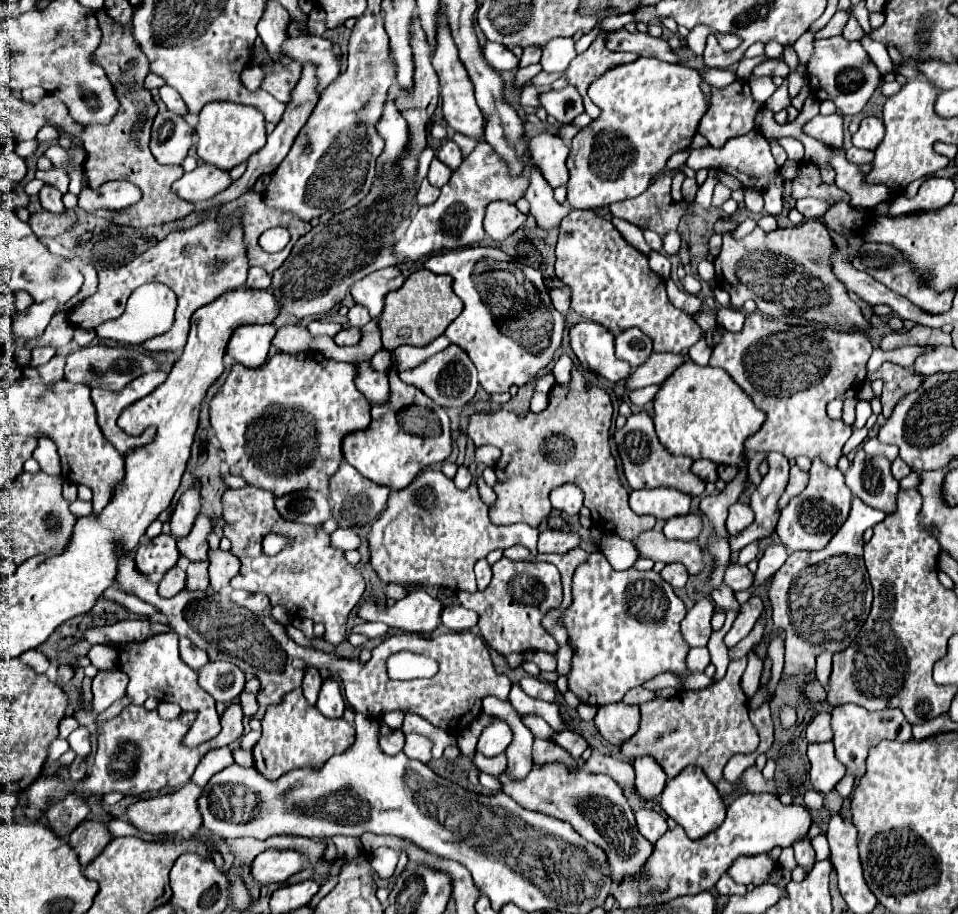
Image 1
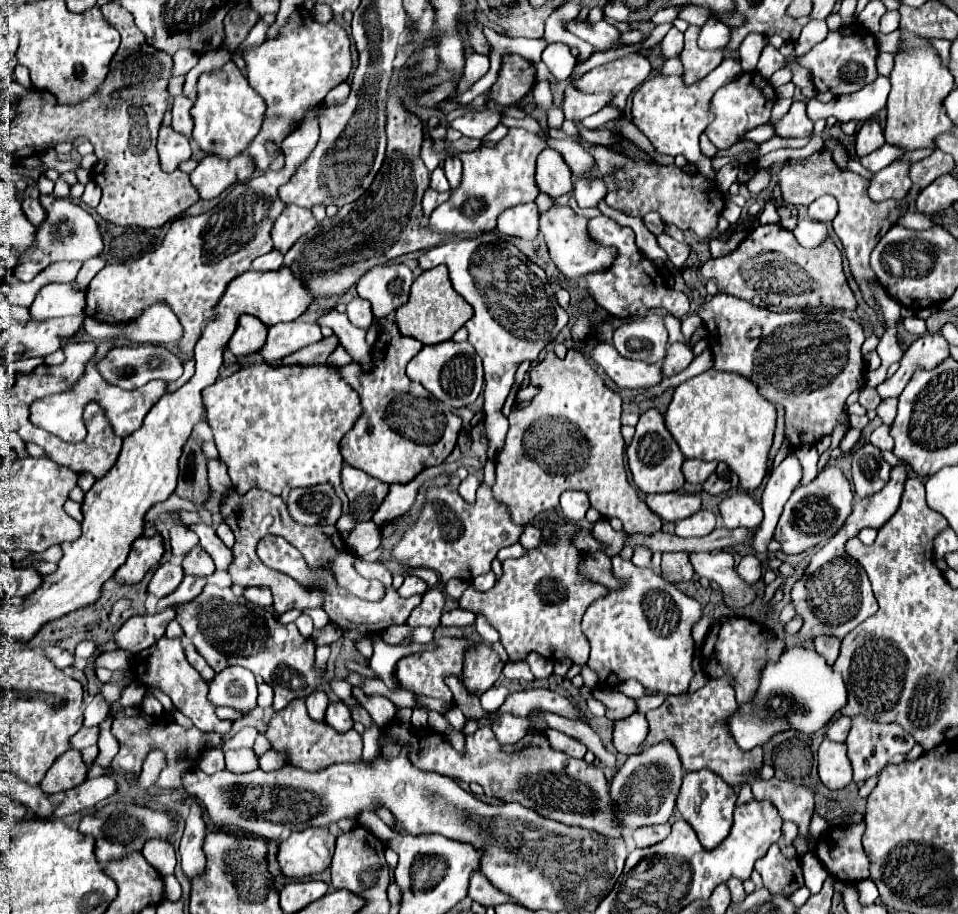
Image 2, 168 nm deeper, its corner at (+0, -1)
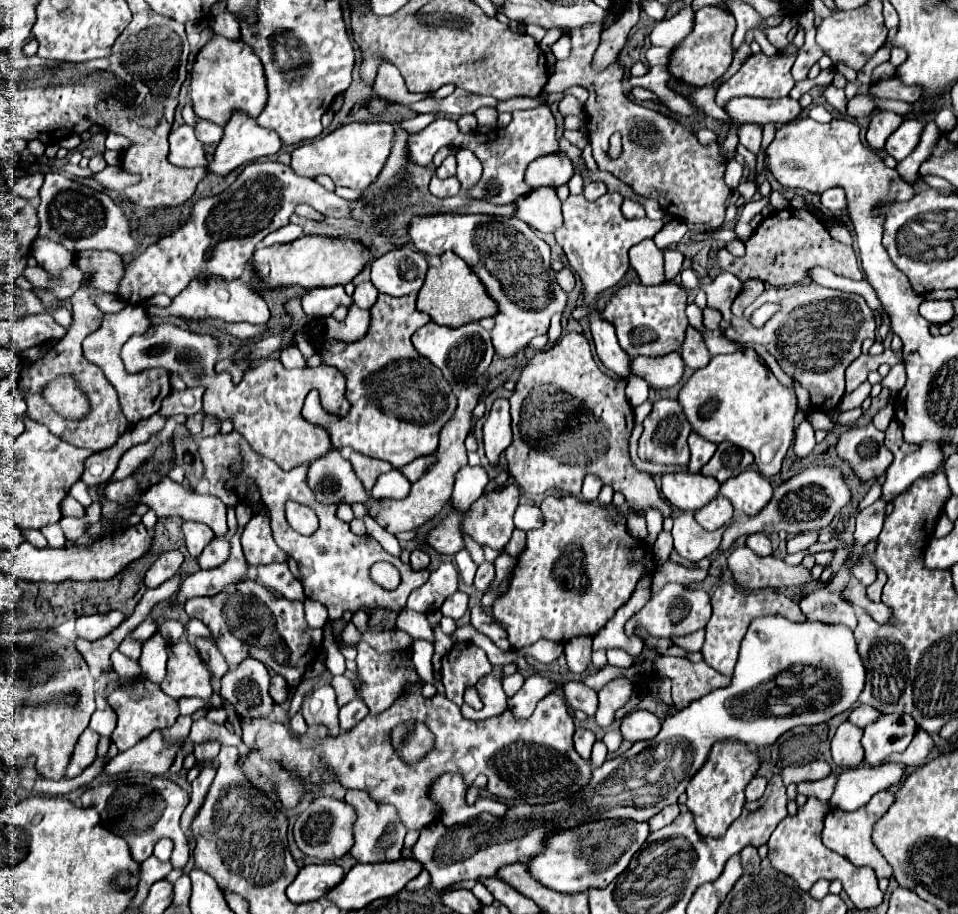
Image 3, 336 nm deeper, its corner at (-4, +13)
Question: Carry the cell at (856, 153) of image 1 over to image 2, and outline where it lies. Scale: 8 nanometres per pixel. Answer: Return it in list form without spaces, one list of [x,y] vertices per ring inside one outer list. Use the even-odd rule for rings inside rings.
[[[882,145],[880,149],[872,151],[872,155],[864,155],[864,157],[860,157],[860,163],[862,163],[868,171],[876,173],[876,171],[884,169],[886,165],[894,163],[896,159],[900,159],[902,155],[904,155],[904,151],[900,151],[900,149],[892,147],[892,145]]]

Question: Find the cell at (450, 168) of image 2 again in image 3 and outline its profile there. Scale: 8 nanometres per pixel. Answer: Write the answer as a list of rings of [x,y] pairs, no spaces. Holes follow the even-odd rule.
[[[460,149],[456,153],[456,159],[458,159],[456,177],[462,183],[462,191],[470,191],[482,177],[482,163],[468,149]]]

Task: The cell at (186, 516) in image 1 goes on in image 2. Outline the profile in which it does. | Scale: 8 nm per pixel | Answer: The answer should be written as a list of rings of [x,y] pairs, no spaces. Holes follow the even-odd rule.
[[[176,523],[170,529],[170,545],[172,545],[172,553],[174,555],[186,555],[194,545],[198,545],[198,539],[194,535],[194,531],[184,525],[184,523]]]

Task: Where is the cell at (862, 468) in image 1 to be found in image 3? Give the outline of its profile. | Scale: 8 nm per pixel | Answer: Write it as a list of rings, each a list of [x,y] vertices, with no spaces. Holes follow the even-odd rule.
[[[868,423],[864,427],[850,427],[848,431],[844,431],[838,437],[836,453],[842,461],[846,461],[852,467],[856,479],[862,483],[880,477],[888,469],[888,465],[892,463],[892,453],[884,447],[884,431],[876,429],[874,423]]]

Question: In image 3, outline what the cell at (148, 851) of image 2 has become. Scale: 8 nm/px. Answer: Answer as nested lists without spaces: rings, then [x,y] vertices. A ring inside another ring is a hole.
[[[162,839],[162,841],[156,843],[154,855],[156,855],[160,861],[170,861],[170,853],[172,853],[172,841]]]

